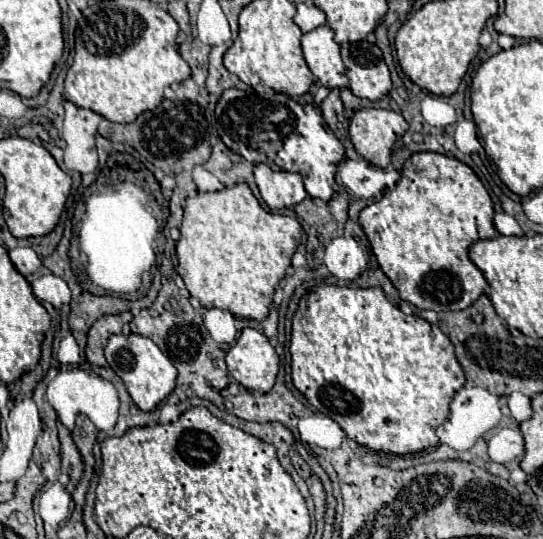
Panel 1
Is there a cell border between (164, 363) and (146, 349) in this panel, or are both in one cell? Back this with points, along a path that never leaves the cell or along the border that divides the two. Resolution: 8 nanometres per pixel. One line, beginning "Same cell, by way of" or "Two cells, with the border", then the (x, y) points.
Same cell, by way of (152, 364)

